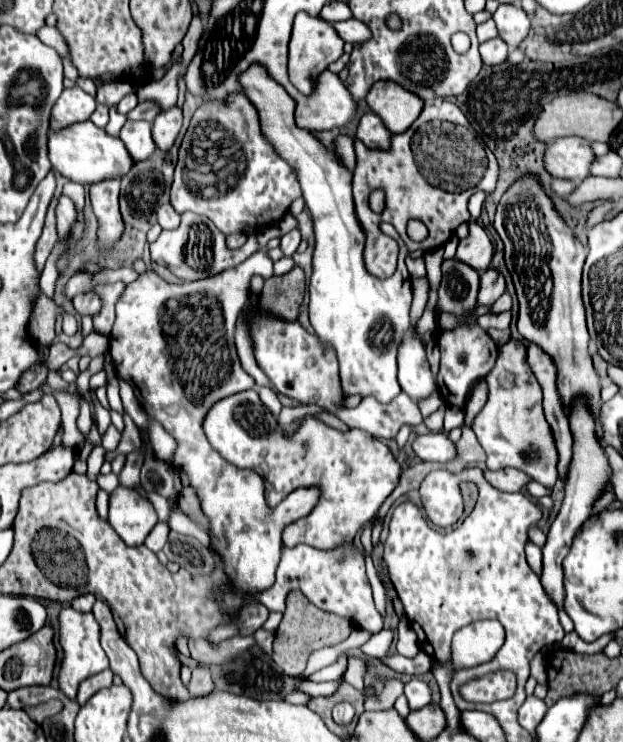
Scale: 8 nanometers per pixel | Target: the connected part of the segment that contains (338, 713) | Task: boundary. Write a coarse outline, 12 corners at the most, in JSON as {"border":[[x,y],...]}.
{"border":[[350,703],[334,707],[336,723],[350,723],[354,707]]}

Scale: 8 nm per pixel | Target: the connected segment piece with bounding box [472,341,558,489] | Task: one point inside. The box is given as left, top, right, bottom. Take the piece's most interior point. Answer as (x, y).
(511, 427)

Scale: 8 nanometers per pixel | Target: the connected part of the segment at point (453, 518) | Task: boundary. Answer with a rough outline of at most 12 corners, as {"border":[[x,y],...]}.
{"border":[[432,471],[420,485],[428,519],[454,525],[464,511],[460,481]]}

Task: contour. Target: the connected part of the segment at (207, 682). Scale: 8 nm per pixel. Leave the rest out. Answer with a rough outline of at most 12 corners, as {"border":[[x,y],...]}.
{"border":[[194,667],[188,691],[192,697],[214,691],[208,667]]}

